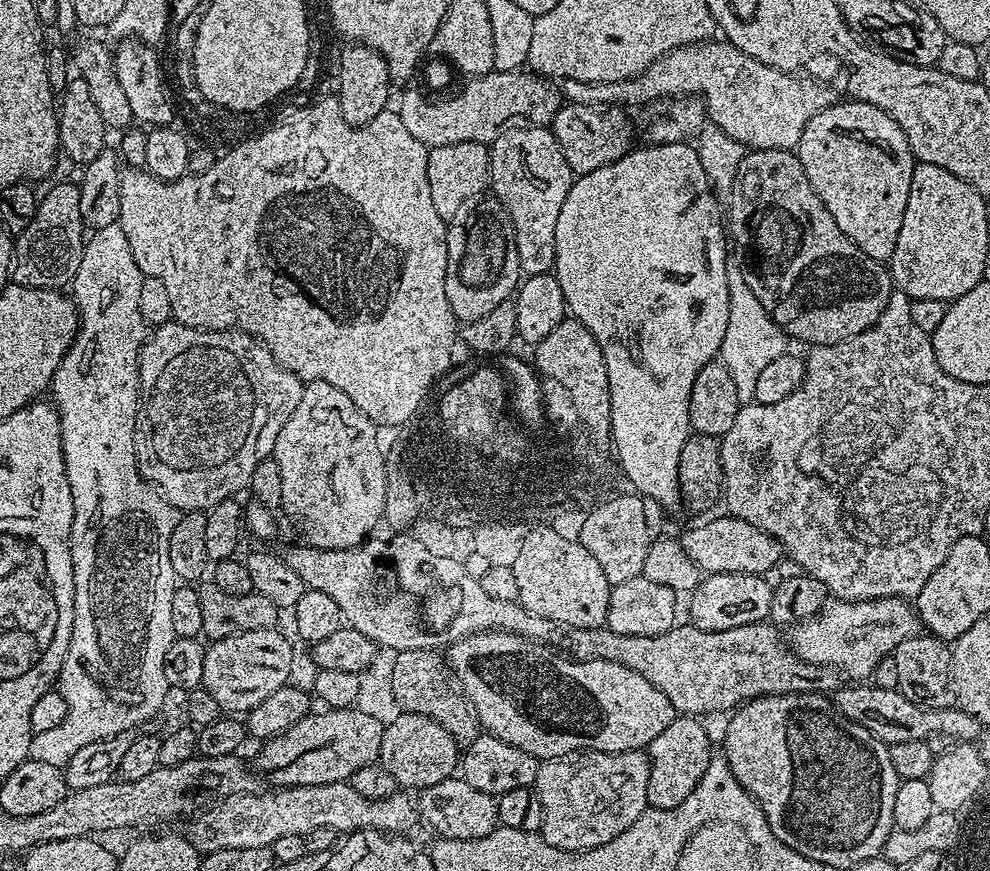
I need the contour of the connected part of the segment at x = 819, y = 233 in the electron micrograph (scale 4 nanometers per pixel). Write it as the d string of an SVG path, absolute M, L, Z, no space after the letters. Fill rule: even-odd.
M758 148L745 151L742 162L736 171L736 177L732 180L730 195L732 195L732 205L726 208L726 228L730 233L731 243L732 240L736 243L735 267L736 264L740 267L740 276L744 279L745 286L752 291L753 298L764 307L763 315L765 317L768 315L781 328L777 329L785 337L793 336L794 339L808 344L807 346L837 344L854 334L862 334L862 330L866 330L878 322L882 310L886 310L886 302L890 298L890 294L894 291L889 269L883 263L873 263L869 260L868 255L853 240L846 238L846 234L842 234L842 230L838 230L838 222L834 222L834 218L830 218L830 210L826 210L826 206L822 206L818 194L814 194L814 186L810 186L810 178L806 178L806 170L802 170L802 162L795 151L786 148Z

